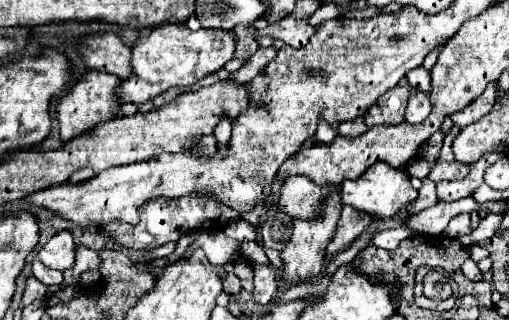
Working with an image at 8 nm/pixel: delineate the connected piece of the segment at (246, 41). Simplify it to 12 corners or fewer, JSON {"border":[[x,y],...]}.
{"border":[[238,25],[234,57],[248,59],[256,49],[253,26]]}

